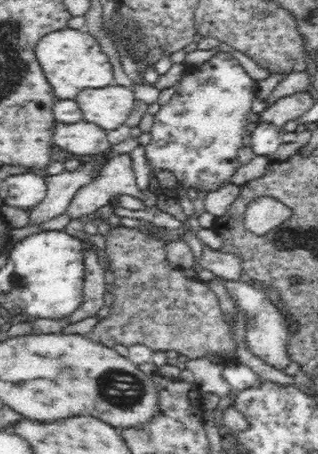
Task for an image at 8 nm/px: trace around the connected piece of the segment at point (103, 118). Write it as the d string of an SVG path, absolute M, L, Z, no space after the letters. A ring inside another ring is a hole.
M117 85L103 89L85 89L75 99L83 120L95 123L105 130L113 130L126 122L129 113L134 111L135 101L131 88Z

